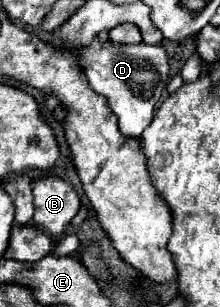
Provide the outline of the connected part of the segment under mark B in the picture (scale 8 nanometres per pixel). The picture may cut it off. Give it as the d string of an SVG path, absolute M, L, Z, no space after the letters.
M40 178L32 184L32 192L34 224L54 238L62 236L80 210L80 196L72 184L62 178Z

